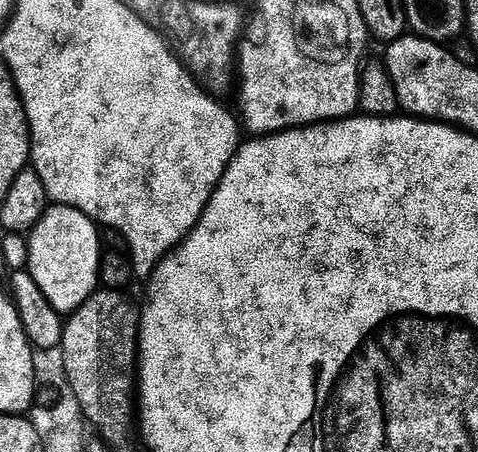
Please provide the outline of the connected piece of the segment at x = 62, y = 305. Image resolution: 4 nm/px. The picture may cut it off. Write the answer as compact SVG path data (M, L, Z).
M58 204L48 205L41 220L29 232L27 270L37 280L41 292L60 316L70 316L100 285L99 259L101 249L100 227L77 208Z

